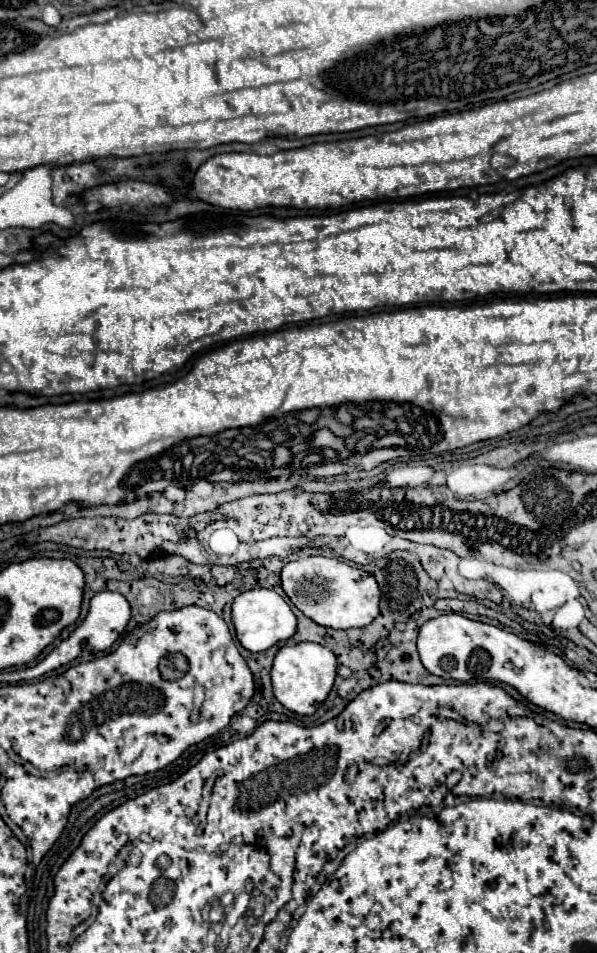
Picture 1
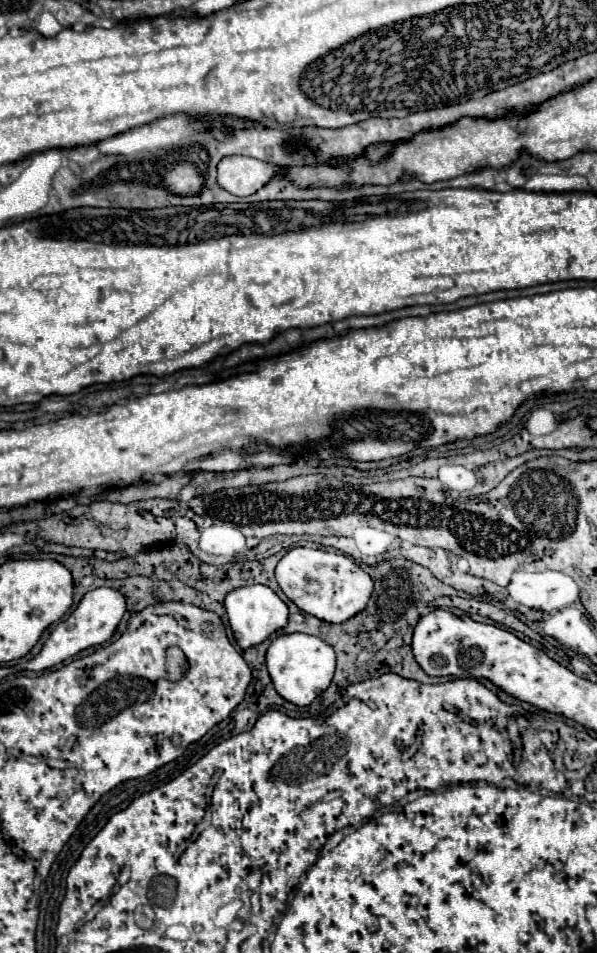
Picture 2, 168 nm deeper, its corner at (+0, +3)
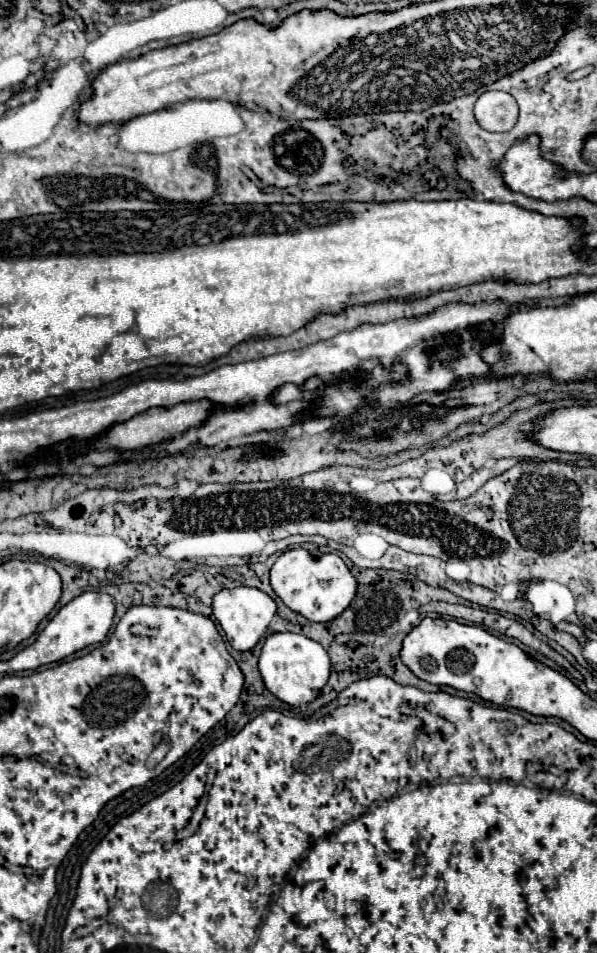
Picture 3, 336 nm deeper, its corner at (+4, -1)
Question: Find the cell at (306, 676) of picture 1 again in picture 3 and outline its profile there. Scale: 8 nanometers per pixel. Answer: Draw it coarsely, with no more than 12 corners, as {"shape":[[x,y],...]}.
{"shape":[[303,634],[267,636],[259,672],[291,706],[327,684],[325,648]]}

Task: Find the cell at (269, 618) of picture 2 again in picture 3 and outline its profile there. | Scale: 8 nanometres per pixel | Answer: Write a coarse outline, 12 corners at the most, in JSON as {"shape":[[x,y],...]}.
{"shape":[[257,588],[219,590],[213,616],[229,644],[251,650],[277,614]]}

